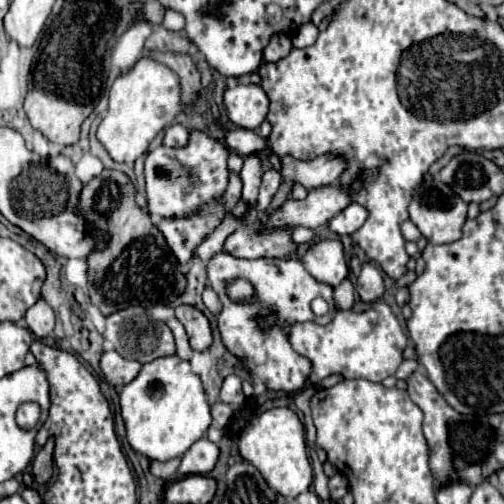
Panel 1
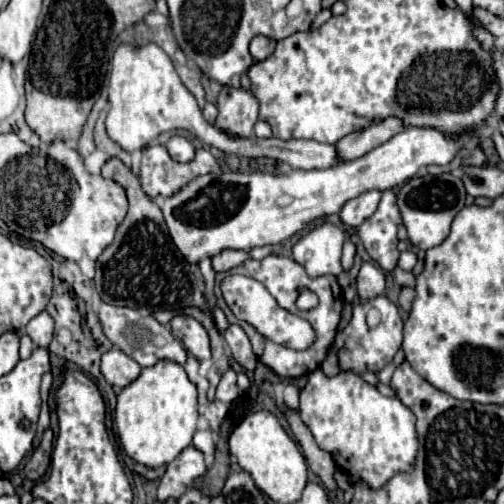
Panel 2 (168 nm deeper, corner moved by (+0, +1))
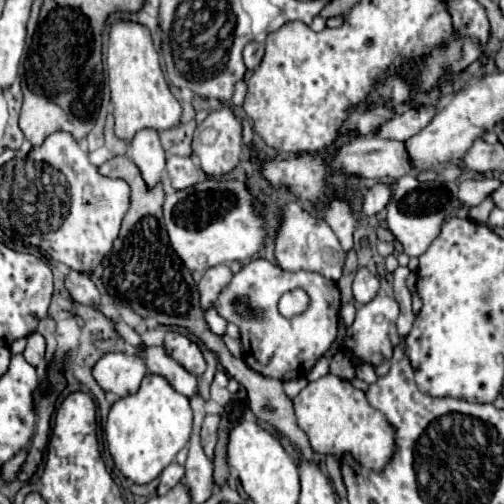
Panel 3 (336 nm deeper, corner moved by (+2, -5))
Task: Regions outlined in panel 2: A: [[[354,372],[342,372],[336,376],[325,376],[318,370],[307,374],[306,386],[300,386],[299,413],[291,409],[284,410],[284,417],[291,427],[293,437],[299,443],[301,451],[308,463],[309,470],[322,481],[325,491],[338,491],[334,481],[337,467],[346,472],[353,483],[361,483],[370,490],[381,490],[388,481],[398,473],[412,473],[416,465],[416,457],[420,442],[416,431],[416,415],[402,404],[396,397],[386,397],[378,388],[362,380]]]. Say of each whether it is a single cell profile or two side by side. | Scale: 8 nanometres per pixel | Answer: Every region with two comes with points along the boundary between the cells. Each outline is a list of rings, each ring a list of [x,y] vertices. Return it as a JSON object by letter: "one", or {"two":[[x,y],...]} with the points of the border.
{"A":{"two":[[299,413],[301,421],[309,430],[315,443],[331,456],[337,466]]}}

